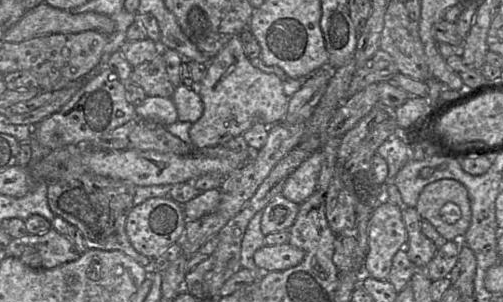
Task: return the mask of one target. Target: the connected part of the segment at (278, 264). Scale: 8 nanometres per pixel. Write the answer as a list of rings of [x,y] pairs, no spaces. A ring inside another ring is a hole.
[[[284,243],[279,245],[265,245],[254,254],[255,264],[268,272],[283,271],[299,265],[304,259],[302,249]]]

